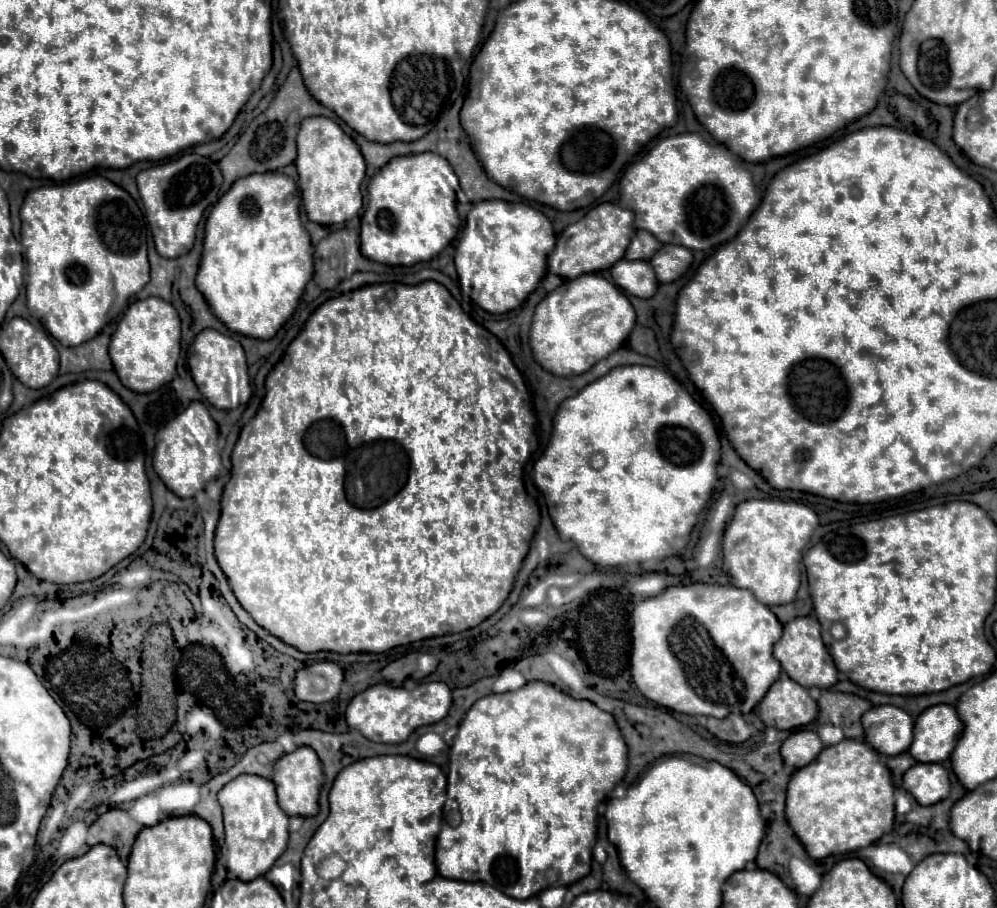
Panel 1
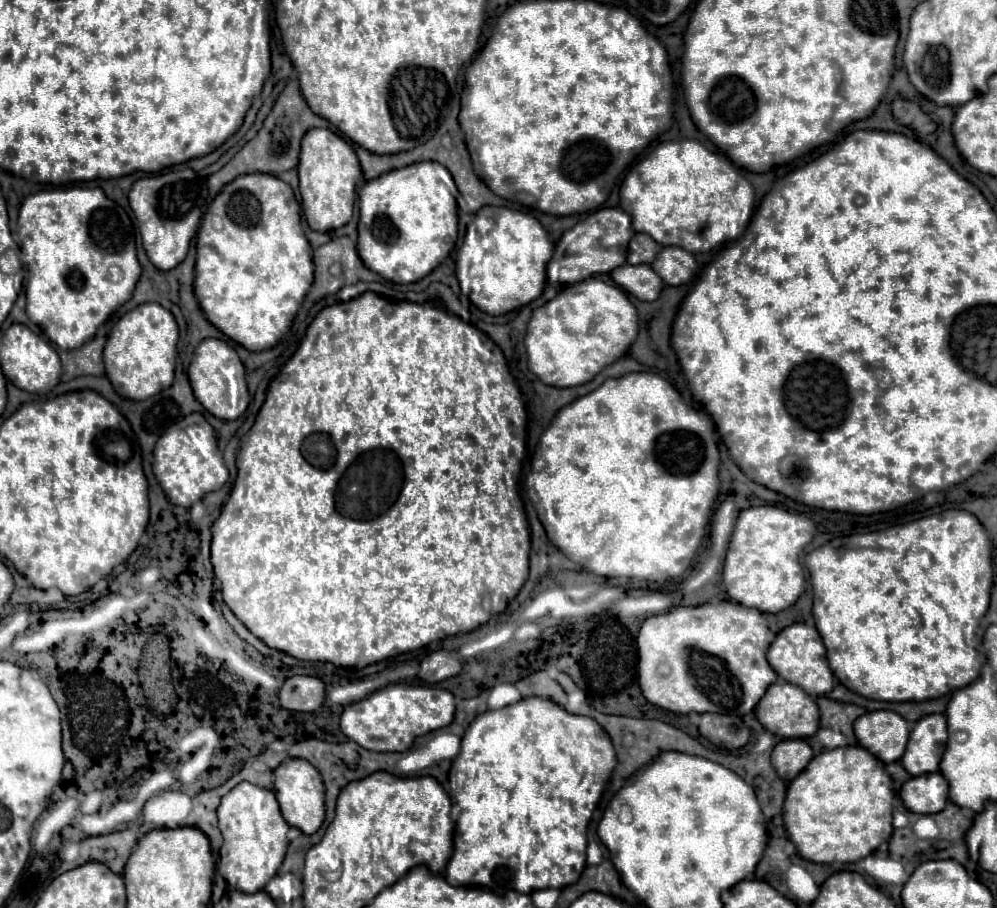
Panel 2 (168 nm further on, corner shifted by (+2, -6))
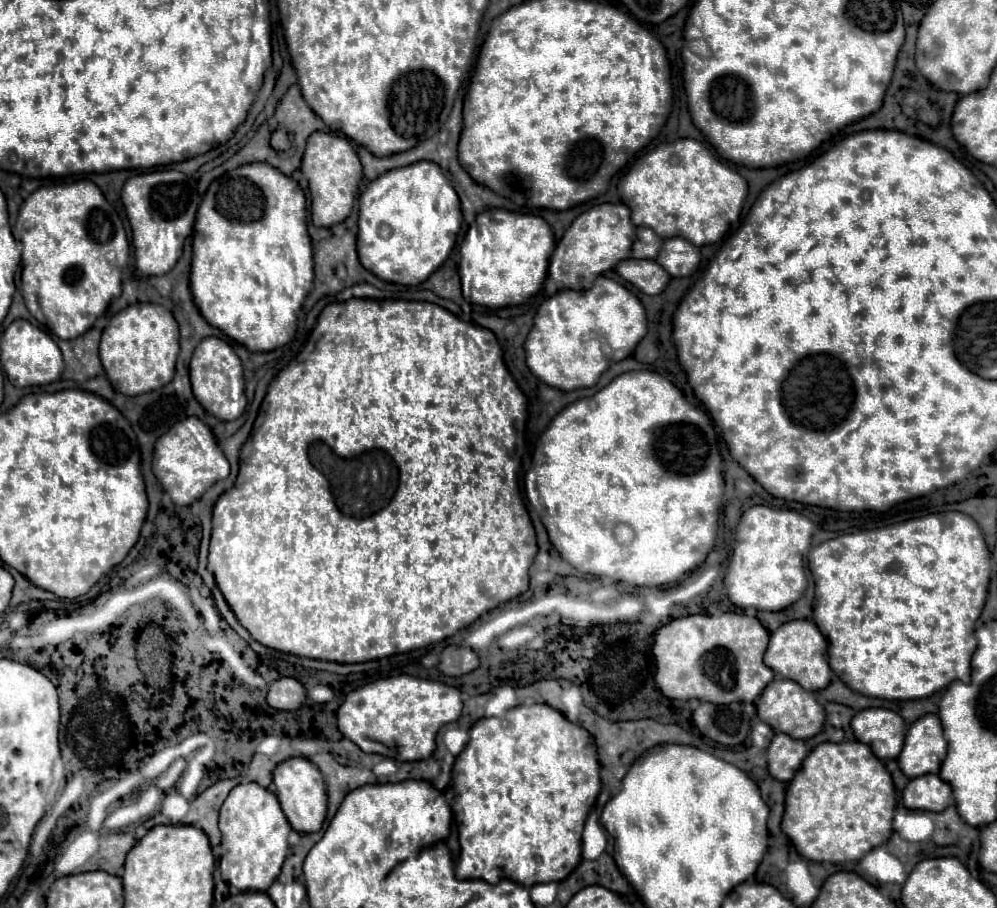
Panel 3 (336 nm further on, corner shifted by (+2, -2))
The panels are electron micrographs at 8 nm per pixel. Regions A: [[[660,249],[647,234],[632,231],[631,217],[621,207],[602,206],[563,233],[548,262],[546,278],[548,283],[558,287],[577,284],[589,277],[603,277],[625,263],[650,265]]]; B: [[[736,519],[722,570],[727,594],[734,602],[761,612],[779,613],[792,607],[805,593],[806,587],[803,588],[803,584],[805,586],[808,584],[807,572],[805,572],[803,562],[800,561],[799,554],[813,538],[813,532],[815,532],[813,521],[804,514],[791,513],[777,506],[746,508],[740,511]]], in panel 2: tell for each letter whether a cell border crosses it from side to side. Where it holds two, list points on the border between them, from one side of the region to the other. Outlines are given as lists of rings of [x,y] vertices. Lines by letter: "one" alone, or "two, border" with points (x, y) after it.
A: two, border (634, 233), (627, 246), (626, 262)
B: one

